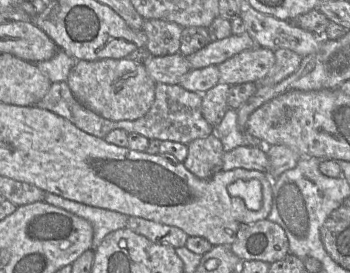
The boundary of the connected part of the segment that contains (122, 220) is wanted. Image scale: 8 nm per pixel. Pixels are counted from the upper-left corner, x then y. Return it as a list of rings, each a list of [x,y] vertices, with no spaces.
[[[45,192],[43,201],[86,219],[93,227],[92,250],[96,250],[105,236],[126,227],[129,216],[119,212],[89,206]]]

